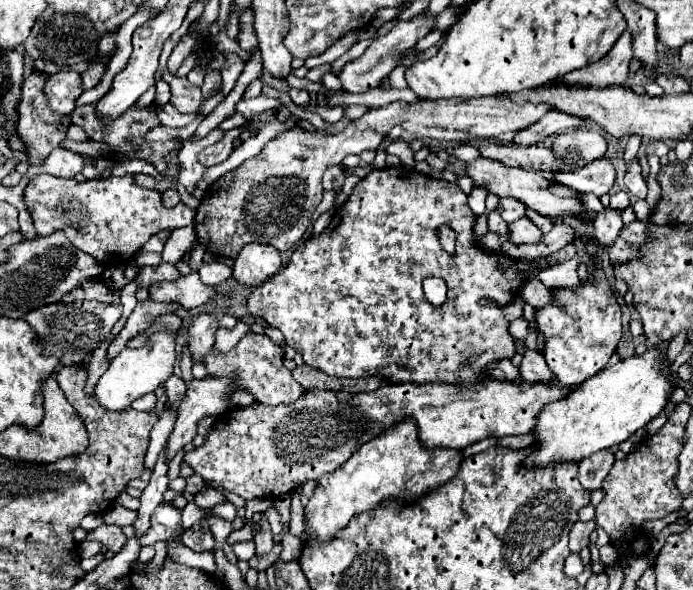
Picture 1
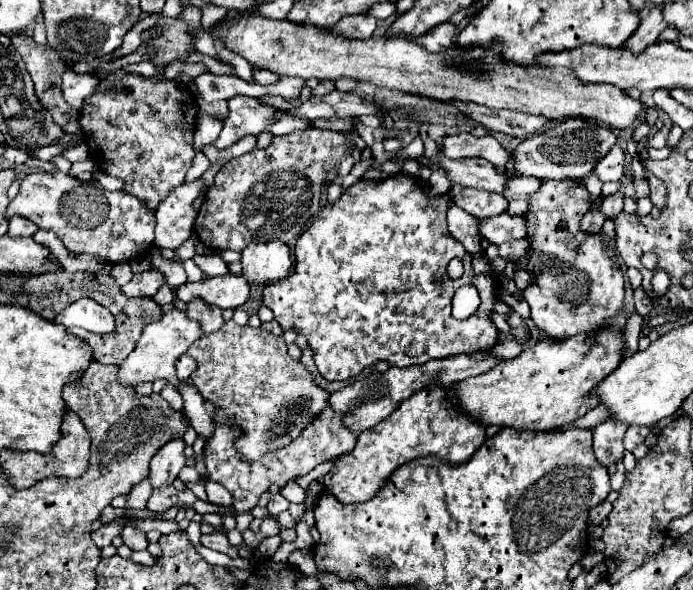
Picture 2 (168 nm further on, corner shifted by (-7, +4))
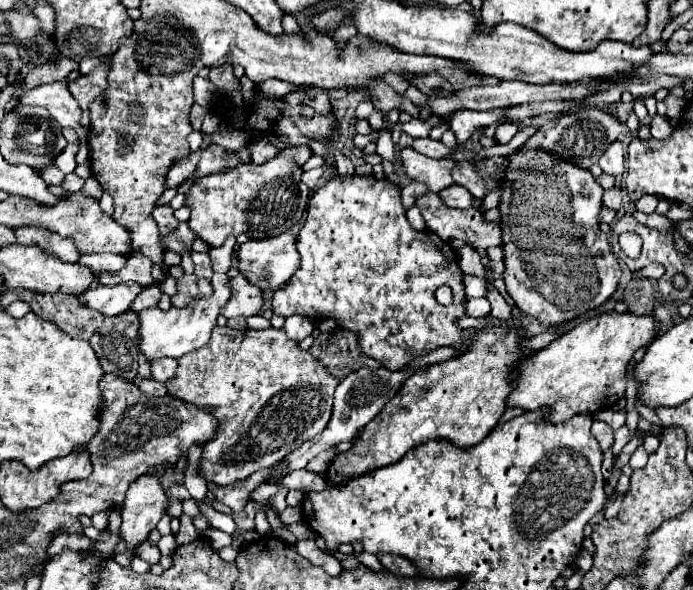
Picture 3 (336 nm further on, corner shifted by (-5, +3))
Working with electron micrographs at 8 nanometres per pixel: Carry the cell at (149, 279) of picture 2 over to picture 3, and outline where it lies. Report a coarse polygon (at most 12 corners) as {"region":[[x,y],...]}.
{"region":[[136,282],[94,284],[76,296],[108,316],[128,310],[142,288]]}

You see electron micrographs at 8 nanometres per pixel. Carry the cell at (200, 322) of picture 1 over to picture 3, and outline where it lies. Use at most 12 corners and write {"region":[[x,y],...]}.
{"region":[[196,274],[176,280],[172,306],[182,308],[196,296],[210,296],[212,284]]}

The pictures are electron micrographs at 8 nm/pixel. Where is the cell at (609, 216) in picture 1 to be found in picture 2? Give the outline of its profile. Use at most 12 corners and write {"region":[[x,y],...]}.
{"region":[[622,191],[602,199],[600,211],[606,219],[622,213]]}

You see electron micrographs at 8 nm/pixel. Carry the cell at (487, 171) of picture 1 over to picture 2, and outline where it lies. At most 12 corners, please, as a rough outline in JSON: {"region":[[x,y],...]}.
{"region":[[480,157],[448,159],[438,167],[452,183],[504,193],[510,175]]}

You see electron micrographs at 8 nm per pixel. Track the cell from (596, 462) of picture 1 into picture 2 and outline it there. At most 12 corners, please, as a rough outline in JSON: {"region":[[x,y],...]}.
{"region":[[604,421],[594,429],[594,455],[610,467],[624,457],[626,425]]}

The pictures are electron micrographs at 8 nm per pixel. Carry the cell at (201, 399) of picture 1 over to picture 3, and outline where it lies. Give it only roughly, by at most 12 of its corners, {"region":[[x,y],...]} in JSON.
{"region":[[158,474],[142,476],[126,492],[120,536],[130,568],[134,550],[148,540],[166,508]]}

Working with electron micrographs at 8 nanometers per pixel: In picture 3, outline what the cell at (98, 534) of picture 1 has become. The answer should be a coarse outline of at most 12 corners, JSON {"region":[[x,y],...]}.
{"region":[[144,542],[136,554],[148,564],[158,564],[158,546]]}

